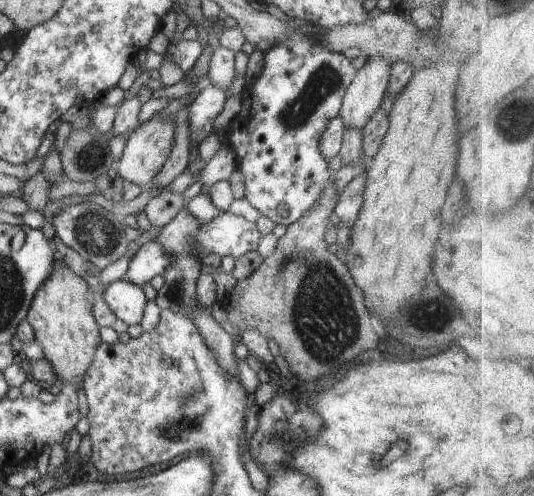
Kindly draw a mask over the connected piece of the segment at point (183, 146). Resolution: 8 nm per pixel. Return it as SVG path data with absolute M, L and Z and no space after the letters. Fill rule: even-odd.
M188 108L180 110L175 117L176 137L173 148L168 154L166 163L154 177L150 184L144 189L150 190L153 186L156 189L164 190L169 186L176 177L178 177L185 169L188 169L190 163L191 143L189 140L189 123L187 120Z

